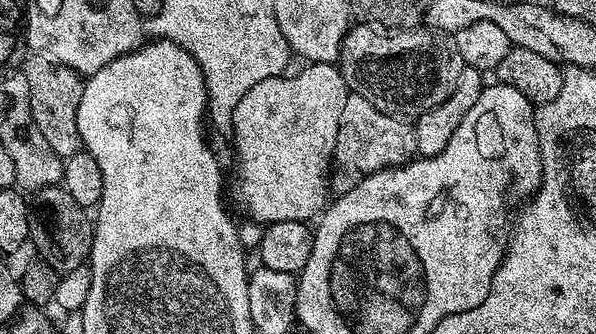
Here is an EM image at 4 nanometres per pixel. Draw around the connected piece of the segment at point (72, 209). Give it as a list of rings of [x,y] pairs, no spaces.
[[[62,186],[44,187],[34,193],[29,204],[29,236],[39,247],[38,255],[54,272],[66,274],[84,267],[91,255],[93,220]]]

